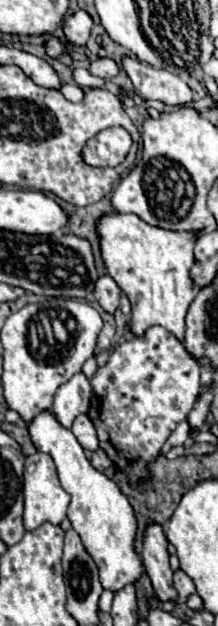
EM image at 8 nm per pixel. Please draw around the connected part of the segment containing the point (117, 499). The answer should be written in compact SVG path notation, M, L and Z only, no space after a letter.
M42 412L40 416L36 416L28 426L28 432L34 446L40 452L50 454L56 464L60 484L70 494L68 518L72 522L72 528L82 538L86 552L96 562L102 586L110 592L120 592L126 584L136 584L144 574L144 564L134 550L138 522L128 498L110 478L106 478L90 464L90 460L84 454L84 448L78 444L74 434L66 430L52 416L52 412Z

